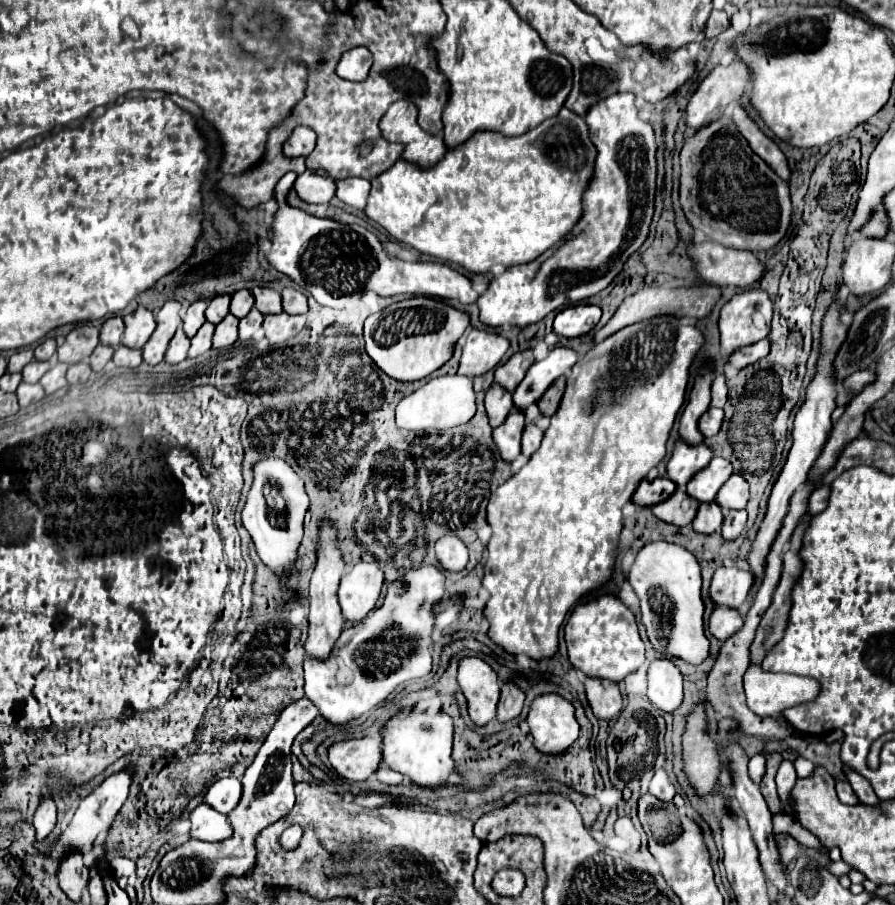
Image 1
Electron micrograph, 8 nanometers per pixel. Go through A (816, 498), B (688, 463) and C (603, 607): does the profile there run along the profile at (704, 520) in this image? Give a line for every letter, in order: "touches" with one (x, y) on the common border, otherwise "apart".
A: apart
B: apart
C: apart

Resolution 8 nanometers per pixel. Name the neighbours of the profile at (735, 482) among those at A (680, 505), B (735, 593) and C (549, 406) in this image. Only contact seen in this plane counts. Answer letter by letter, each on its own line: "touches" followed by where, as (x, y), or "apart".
A: apart
B: apart
C: apart

